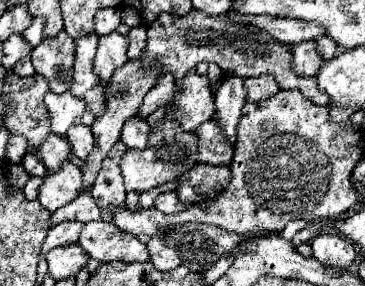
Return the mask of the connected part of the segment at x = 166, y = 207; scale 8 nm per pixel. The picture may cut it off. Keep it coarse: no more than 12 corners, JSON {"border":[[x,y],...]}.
{"border":[[163,192],[153,204],[163,214],[183,212],[187,206],[177,192]]}

